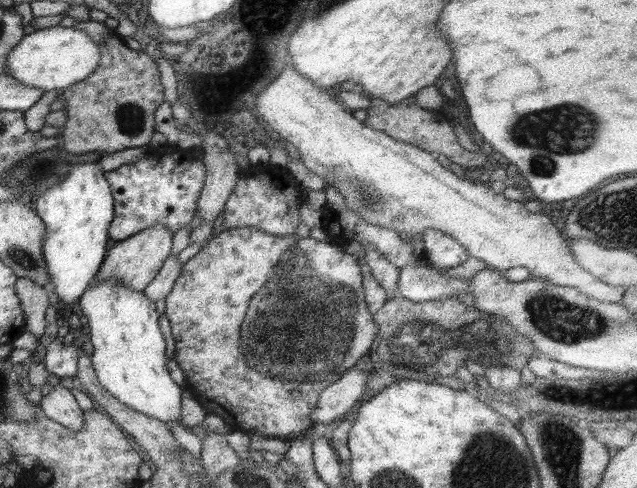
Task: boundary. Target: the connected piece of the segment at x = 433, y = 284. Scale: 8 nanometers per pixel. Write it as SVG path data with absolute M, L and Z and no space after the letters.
M417 260L398 270L397 295L411 302L447 299L465 293L468 290L466 281L440 274Z

